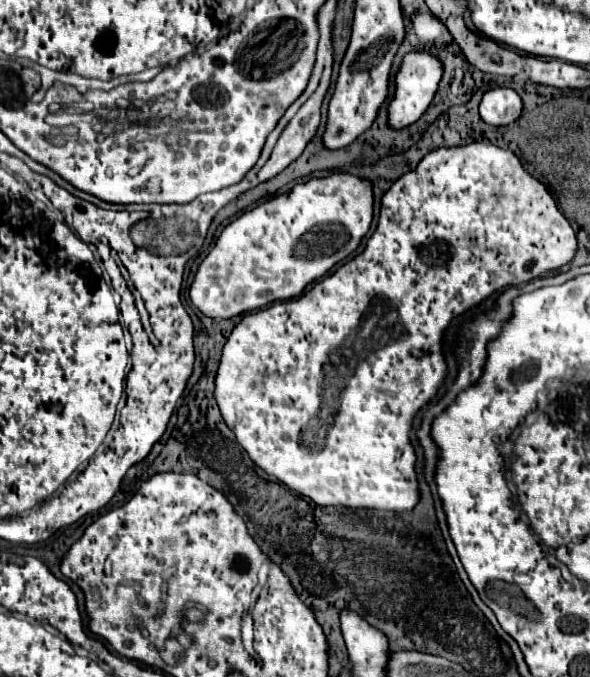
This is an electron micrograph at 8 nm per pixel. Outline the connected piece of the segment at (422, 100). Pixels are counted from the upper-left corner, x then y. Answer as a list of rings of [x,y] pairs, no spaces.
[[[425,53],[405,55],[403,65],[401,65],[397,77],[395,77],[395,81],[397,81],[395,97],[389,103],[389,123],[391,123],[391,127],[395,127],[395,129],[407,127],[407,125],[415,123],[425,113],[425,109],[429,107],[429,103],[431,103],[431,99],[437,91],[437,83],[441,79],[441,75],[443,75],[443,67],[441,67],[439,59],[435,59],[431,55],[425,55]]]

